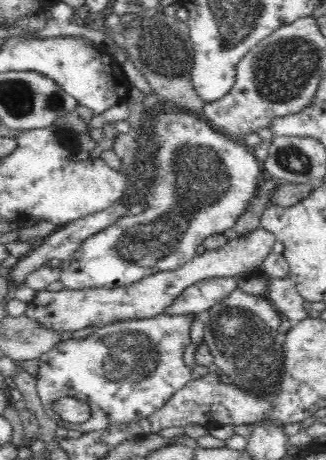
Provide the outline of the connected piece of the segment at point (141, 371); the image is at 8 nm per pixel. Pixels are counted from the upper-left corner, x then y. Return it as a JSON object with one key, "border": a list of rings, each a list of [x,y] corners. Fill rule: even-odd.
{"border":[[[163,313],[153,318],[115,322],[115,324],[94,329],[83,339],[70,338],[57,343],[51,350],[40,356],[38,374],[35,376],[38,396],[46,414],[50,418],[55,418],[58,426],[79,430],[82,433],[103,430],[115,423],[131,422],[155,414],[171,400],[175,391],[181,390],[193,380],[192,369],[185,365],[183,354],[190,344],[191,322],[196,316],[202,315]],[[63,396],[73,396],[83,403],[87,402],[92,409],[91,417],[84,423],[70,423],[57,417],[51,409],[53,404]]]}

